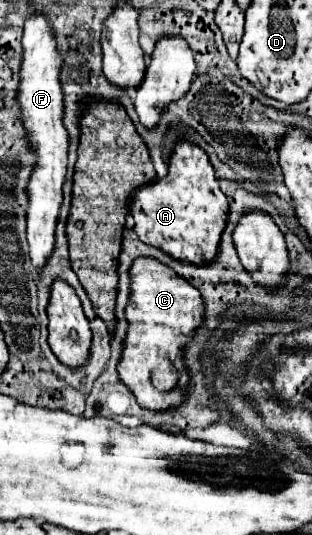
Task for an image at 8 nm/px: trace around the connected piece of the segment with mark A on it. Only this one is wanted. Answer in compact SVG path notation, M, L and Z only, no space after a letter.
M179 142L171 156L167 178L161 182L157 180L151 186L141 186L135 192L135 198L131 200L131 216L135 220L133 230L141 242L159 248L173 260L203 266L217 258L229 206L225 194L219 190L207 154L191 142Z

